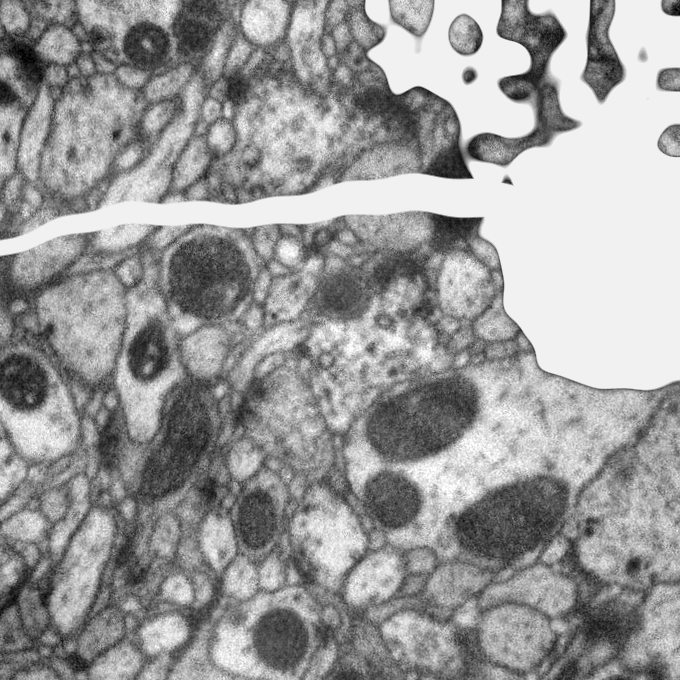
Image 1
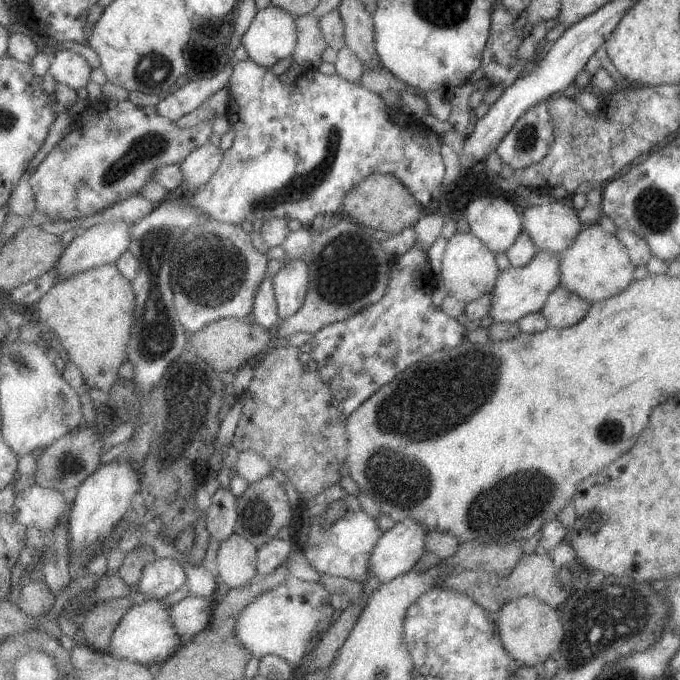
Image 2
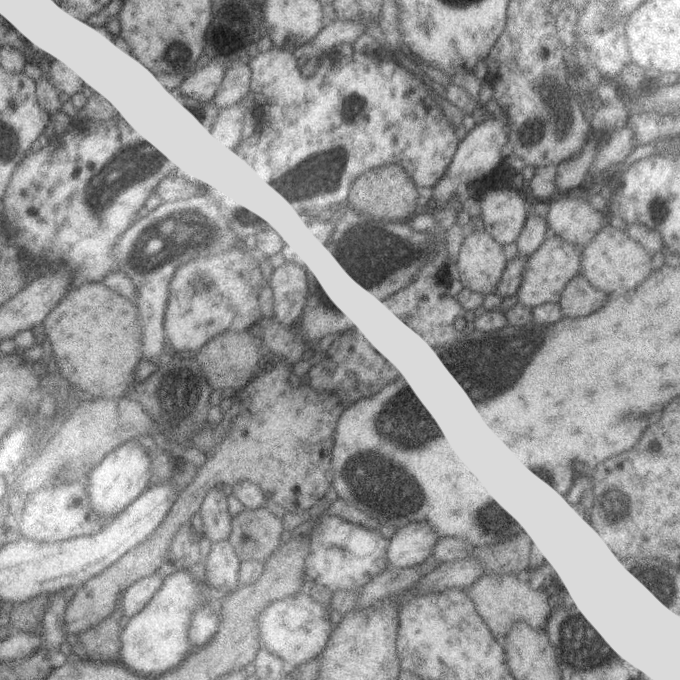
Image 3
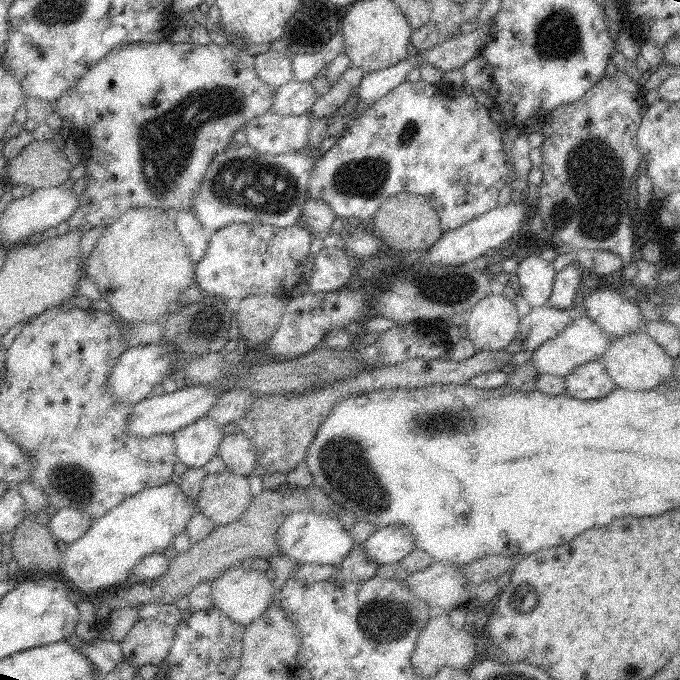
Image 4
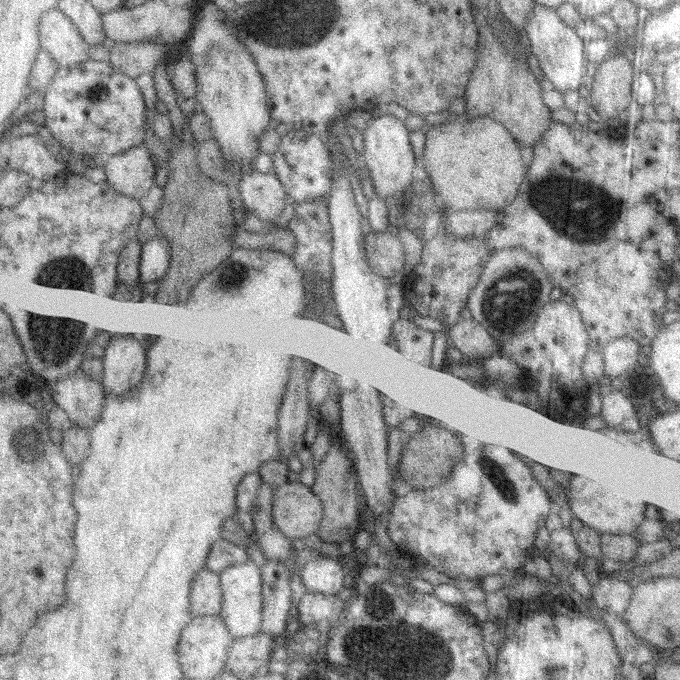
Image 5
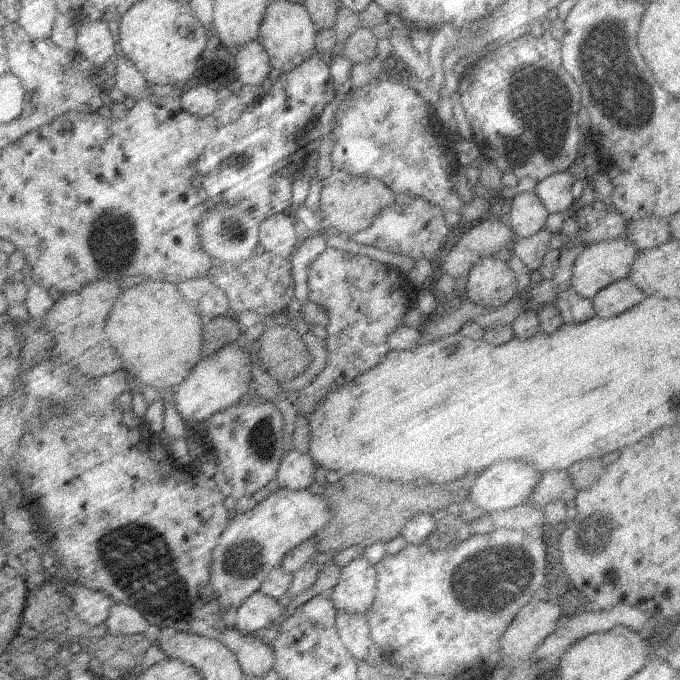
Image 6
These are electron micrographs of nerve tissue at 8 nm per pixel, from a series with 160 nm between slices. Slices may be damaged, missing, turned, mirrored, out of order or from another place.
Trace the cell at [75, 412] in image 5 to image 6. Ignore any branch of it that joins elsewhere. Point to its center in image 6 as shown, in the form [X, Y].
[556, 485]

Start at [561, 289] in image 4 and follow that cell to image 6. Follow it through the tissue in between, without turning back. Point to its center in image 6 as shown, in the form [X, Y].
[554, 190]

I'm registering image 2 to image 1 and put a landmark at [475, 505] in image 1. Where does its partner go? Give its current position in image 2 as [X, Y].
[473, 492]

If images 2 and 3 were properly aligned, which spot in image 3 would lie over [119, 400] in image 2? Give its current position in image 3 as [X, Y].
[108, 410]

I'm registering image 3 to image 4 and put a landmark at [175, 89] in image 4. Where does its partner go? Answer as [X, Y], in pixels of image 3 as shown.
[85, 172]

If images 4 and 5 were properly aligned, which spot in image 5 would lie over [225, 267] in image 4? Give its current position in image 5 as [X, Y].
[453, 232]

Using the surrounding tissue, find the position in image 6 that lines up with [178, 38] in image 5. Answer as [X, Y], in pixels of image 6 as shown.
[216, 646]

